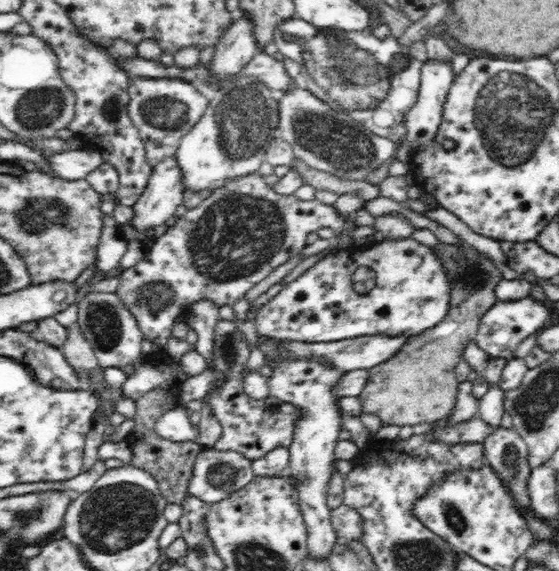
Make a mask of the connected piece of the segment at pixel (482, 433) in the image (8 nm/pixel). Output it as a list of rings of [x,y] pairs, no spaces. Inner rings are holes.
[[[480,417],[464,423],[454,423],[454,425],[438,424],[436,429],[432,429],[432,436],[436,440],[448,444],[462,442],[483,442],[488,435],[494,432],[495,427],[480,420]]]

